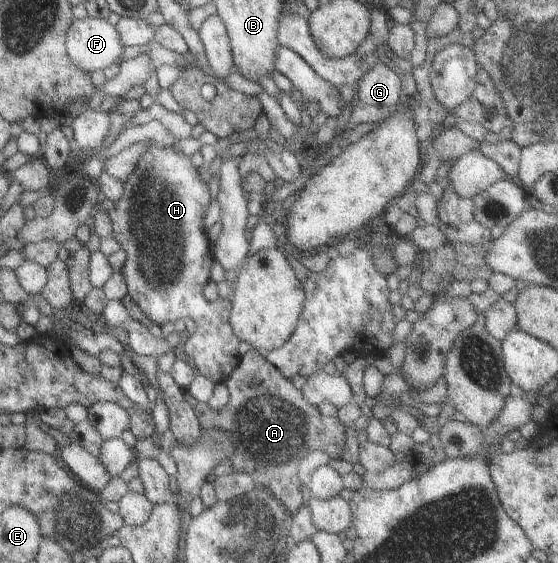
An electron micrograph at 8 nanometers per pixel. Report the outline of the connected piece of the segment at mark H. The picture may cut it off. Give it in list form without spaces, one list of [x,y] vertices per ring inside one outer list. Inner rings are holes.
[[[150,143],[146,149],[137,157],[135,161],[135,165],[130,171],[130,175],[126,178],[126,181],[122,182],[122,195],[120,195],[120,199],[118,201],[113,202],[113,207],[111,210],[107,211],[108,217],[111,220],[111,236],[115,238],[117,242],[119,242],[119,248],[124,250],[126,253],[126,259],[120,268],[119,272],[124,278],[124,283],[126,284],[126,291],[128,297],[138,305],[138,309],[142,311],[142,315],[148,319],[148,321],[152,321],[153,324],[158,323],[158,325],[163,325],[166,323],[170,323],[176,321],[176,319],[192,319],[194,321],[194,325],[196,325],[196,329],[192,331],[192,334],[186,335],[184,340],[182,341],[182,356],[186,359],[190,360],[190,364],[198,369],[198,373],[210,379],[215,383],[223,382],[227,375],[232,373],[232,370],[236,365],[238,365],[238,360],[240,355],[238,354],[238,342],[239,339],[232,333],[228,316],[230,311],[231,303],[228,299],[217,298],[215,301],[207,301],[202,295],[202,289],[206,283],[208,283],[208,273],[210,273],[210,265],[212,265],[212,255],[211,252],[208,251],[210,248],[210,241],[204,233],[202,227],[202,217],[204,213],[206,213],[206,209],[209,204],[209,192],[208,185],[203,182],[198,174],[198,169],[192,165],[190,161],[190,156],[182,155],[180,153],[175,153],[170,151],[170,147],[164,147],[164,145],[158,145],[158,143]]]

